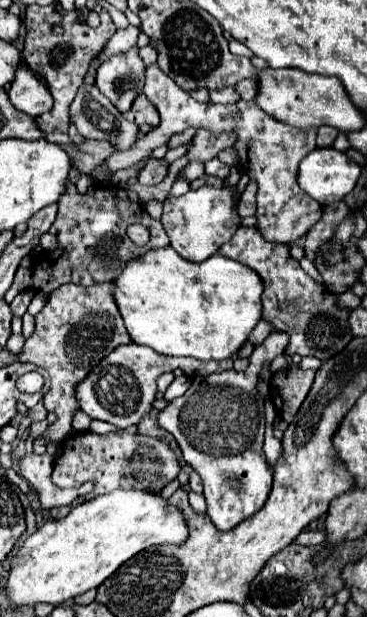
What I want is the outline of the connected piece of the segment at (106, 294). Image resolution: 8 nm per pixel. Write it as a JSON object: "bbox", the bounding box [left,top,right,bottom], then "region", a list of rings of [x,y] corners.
{"bbox":[17,283,131,455],"region":[[[73,283],[61,285],[49,295],[45,307],[37,313],[37,327],[31,339],[25,341],[23,353],[17,359],[35,363],[49,373],[51,389],[45,393],[43,403],[47,411],[57,415],[57,421],[33,441],[33,455],[45,455],[47,443],[63,441],[67,433],[71,433],[71,415],[79,409],[73,393],[77,381],[85,379],[93,365],[97,365],[97,361],[101,361],[115,347],[131,341],[119,307],[113,299],[113,287],[113,283],[101,283],[93,287],[81,287]]]}

